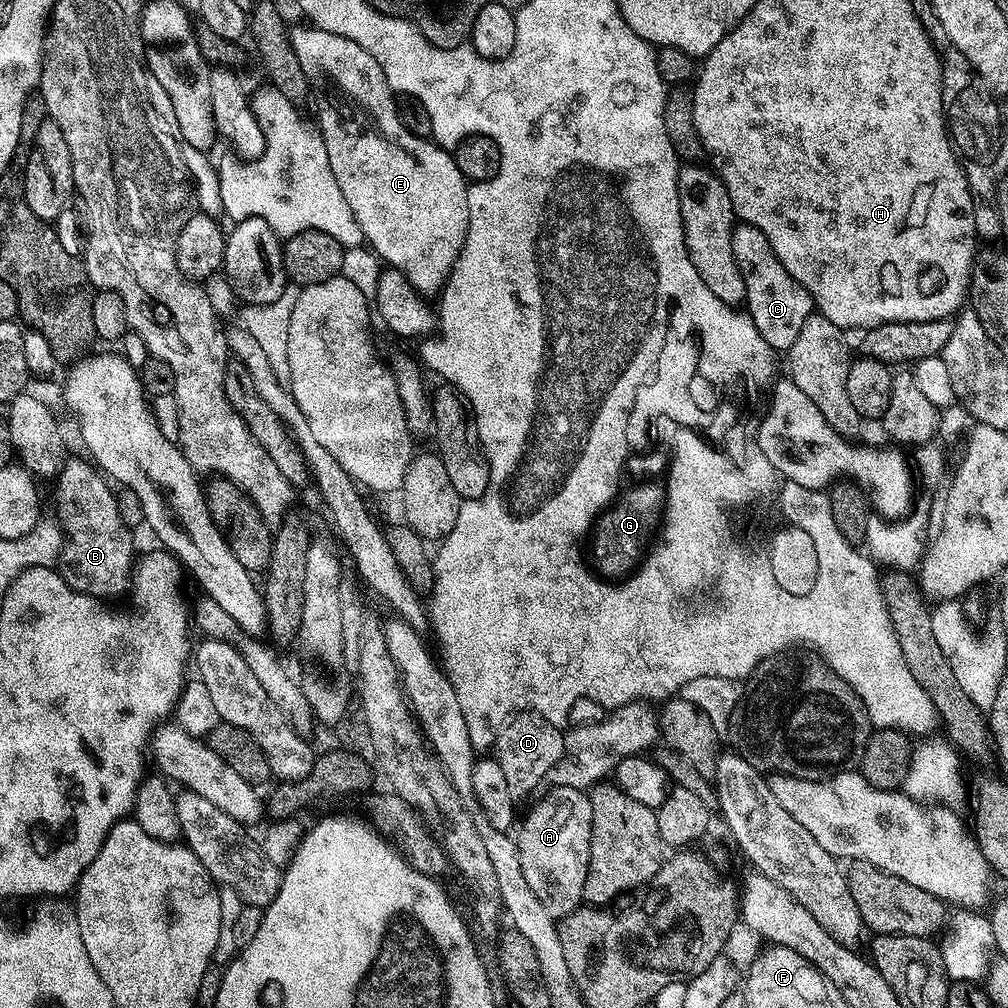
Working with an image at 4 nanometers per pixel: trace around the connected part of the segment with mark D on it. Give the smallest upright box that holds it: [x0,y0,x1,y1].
[494,712,565,802]

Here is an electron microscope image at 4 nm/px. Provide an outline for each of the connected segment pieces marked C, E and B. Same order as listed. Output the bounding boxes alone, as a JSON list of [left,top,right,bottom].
[[732,223,813,354],[288,24,469,294],[55,459,134,598]]

